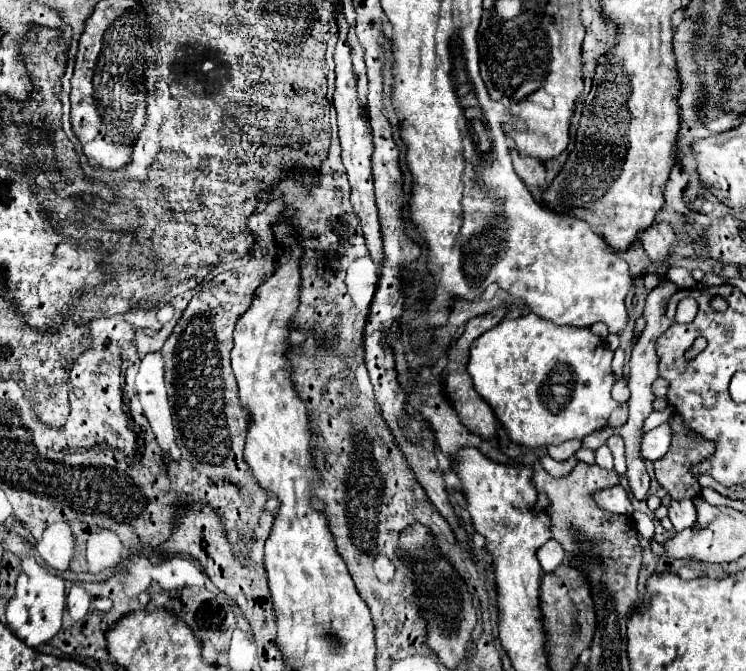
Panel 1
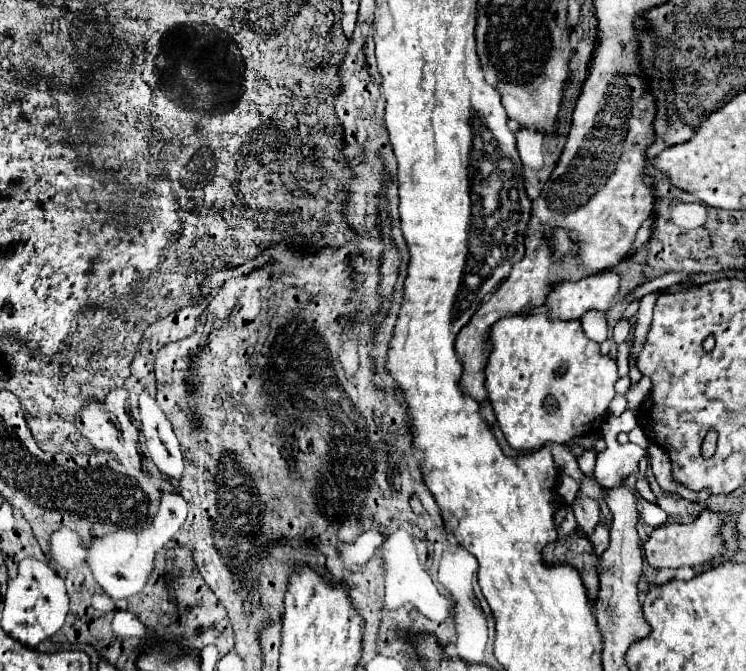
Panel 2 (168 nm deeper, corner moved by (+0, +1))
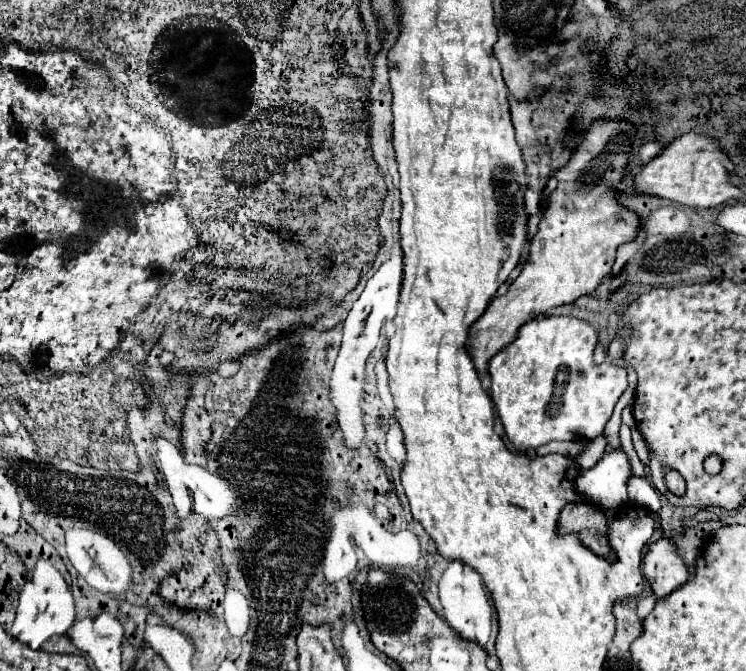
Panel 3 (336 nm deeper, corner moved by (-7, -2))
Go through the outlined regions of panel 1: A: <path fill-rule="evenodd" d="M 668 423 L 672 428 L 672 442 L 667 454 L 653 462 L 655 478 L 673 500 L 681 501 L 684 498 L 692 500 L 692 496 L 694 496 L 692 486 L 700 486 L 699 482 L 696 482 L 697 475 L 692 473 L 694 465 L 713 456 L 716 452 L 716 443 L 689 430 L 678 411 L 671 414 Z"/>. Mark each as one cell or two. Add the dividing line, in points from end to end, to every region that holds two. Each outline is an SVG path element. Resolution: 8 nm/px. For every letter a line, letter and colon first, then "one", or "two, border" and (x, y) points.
A: one

